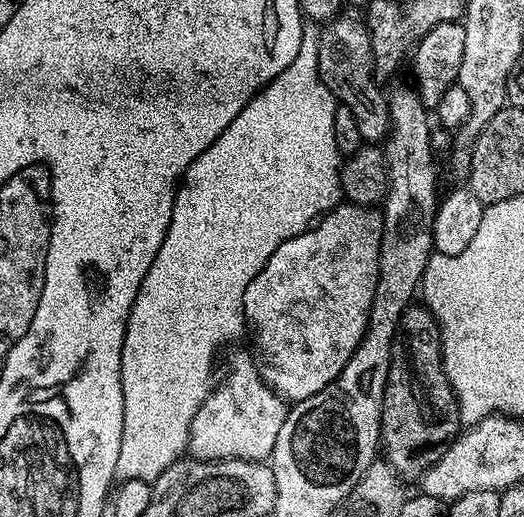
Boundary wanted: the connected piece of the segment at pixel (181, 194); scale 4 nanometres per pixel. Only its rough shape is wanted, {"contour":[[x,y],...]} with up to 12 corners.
{"contour":[[318,23],[188,166],[123,339],[116,477],[187,452],[281,242],[341,200]]}

